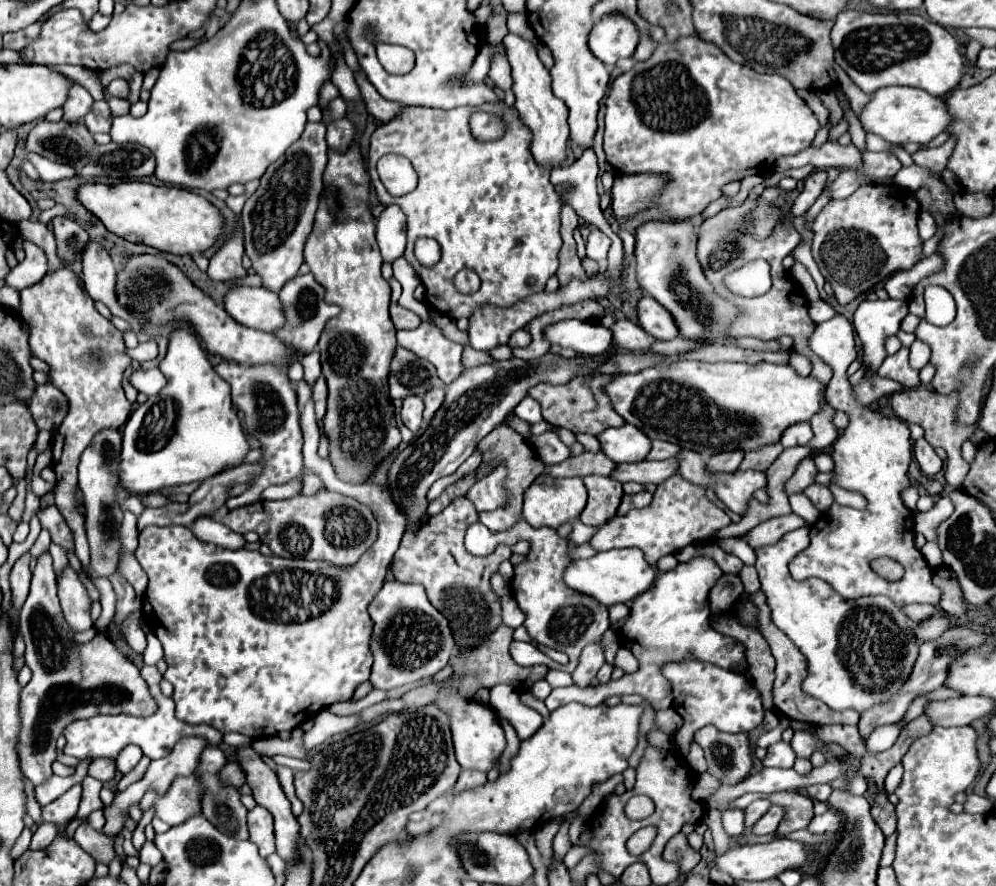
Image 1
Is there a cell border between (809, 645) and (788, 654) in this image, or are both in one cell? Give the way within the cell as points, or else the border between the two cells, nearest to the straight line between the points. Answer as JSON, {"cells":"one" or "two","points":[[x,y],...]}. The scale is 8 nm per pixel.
{"cells":"two","points":[[778,629],[783,631],[788,636],[788,639],[800,650],[800,653],[806,657],[806,677]]}

